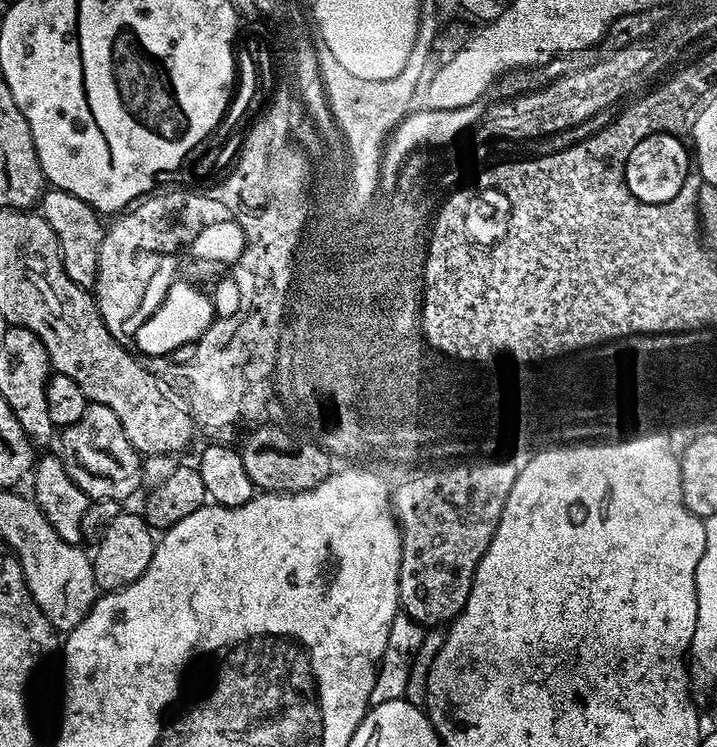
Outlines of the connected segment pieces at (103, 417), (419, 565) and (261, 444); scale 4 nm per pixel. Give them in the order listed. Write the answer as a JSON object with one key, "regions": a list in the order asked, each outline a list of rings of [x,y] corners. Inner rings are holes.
{"regions":[[[[89,402],[82,418],[58,436],[60,449],[58,455],[66,466],[66,472],[78,487],[87,494],[89,501],[116,500],[126,501],[127,496],[135,494],[142,488],[140,479],[140,453],[130,446],[130,438],[126,438],[126,430],[122,430],[122,422],[118,422],[118,414],[105,404]]],[[[492,458],[489,464],[468,464],[472,462],[460,462],[457,468],[448,468],[445,472],[424,472],[421,476],[412,476],[409,478],[405,484],[395,485],[394,488],[394,511],[396,513],[396,522],[400,526],[400,537],[402,538],[402,562],[400,563],[400,573],[398,574],[398,594],[400,595],[400,608],[402,609],[403,615],[409,616],[410,618],[414,618],[417,622],[421,624],[421,626],[444,626],[449,622],[456,619],[457,614],[466,606],[466,598],[470,598],[470,590],[472,589],[472,583],[474,582],[474,574],[476,573],[476,567],[478,566],[478,562],[482,562],[482,558],[486,554],[486,550],[490,546],[490,542],[494,538],[494,530],[498,530],[498,522],[502,518],[502,510],[506,506],[506,498],[510,494],[510,486],[514,486],[514,482],[516,481],[516,474],[518,471],[517,465],[512,465],[508,460],[496,460],[500,458]]],[[[260,426],[247,433],[248,441],[240,452],[242,462],[246,466],[246,474],[252,479],[257,489],[265,492],[306,492],[318,482],[322,482],[334,471],[333,457],[325,452],[319,444],[309,442],[292,452],[292,440],[280,426]],[[276,476],[280,484],[276,484]]]]}

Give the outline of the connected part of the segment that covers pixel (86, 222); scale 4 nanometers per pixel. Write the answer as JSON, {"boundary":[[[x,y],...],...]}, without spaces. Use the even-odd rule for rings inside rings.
{"boundary":[[[53,187],[45,191],[38,208],[44,220],[50,222],[58,238],[60,257],[66,274],[79,288],[91,289],[96,282],[99,270],[99,248],[102,246],[106,229],[104,224],[100,225],[101,213],[86,202],[82,202],[82,198]]]}

